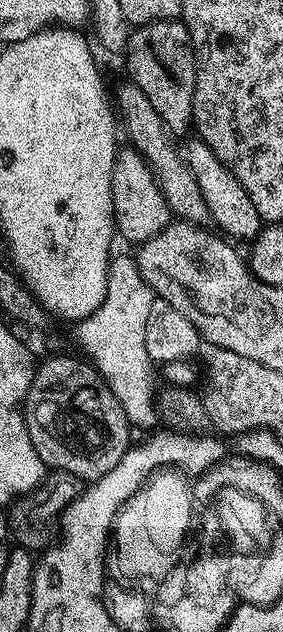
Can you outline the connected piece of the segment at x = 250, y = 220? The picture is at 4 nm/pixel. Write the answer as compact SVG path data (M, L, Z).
M192 138L187 148L185 144L185 159L191 168L191 173L197 178L197 186L201 186L201 198L205 198L208 217L219 223L218 231L235 242L254 241L255 237L263 231L265 222L257 214L257 206L253 206L253 198L249 198L245 186L237 182L237 178L225 166L225 162L221 162L221 158L213 154L211 147L198 138Z

